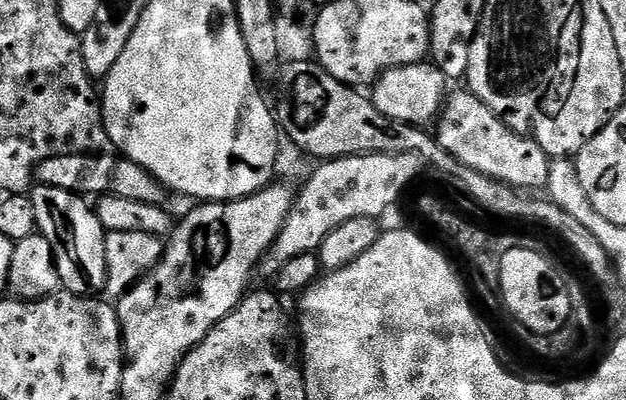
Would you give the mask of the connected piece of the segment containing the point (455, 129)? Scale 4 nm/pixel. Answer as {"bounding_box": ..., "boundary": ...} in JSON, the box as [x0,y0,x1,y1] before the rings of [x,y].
{"bounding_box":[437,91,552,191],"boundary":[[[470,91],[452,92],[445,102],[445,108],[438,118],[437,136],[441,147],[453,155],[465,167],[481,171],[481,175],[497,179],[506,185],[512,185],[520,191],[539,191],[546,186],[547,169],[552,158],[539,146],[532,137],[515,133],[498,115],[477,95]]]}

